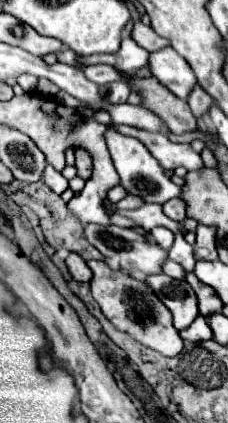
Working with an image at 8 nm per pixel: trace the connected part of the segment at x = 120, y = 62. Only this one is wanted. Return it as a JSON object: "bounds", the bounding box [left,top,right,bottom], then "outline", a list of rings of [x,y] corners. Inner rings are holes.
{"bounds":[80,37,148,73],"outline":[[[132,37],[122,39],[122,47],[116,53],[110,55],[90,55],[90,57],[80,57],[82,65],[94,65],[94,63],[106,63],[116,67],[118,71],[134,73],[142,67],[148,67],[148,51],[140,47]]]}

